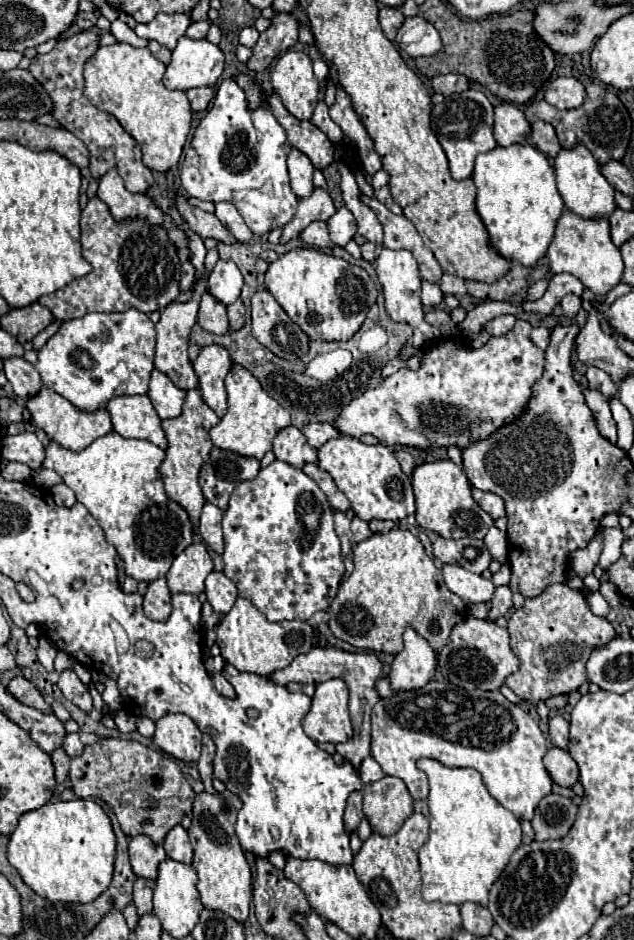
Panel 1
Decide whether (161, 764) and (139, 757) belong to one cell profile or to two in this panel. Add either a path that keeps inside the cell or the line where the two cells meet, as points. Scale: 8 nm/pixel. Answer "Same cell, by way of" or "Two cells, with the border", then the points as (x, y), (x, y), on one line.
Same cell, by way of (153, 772)

